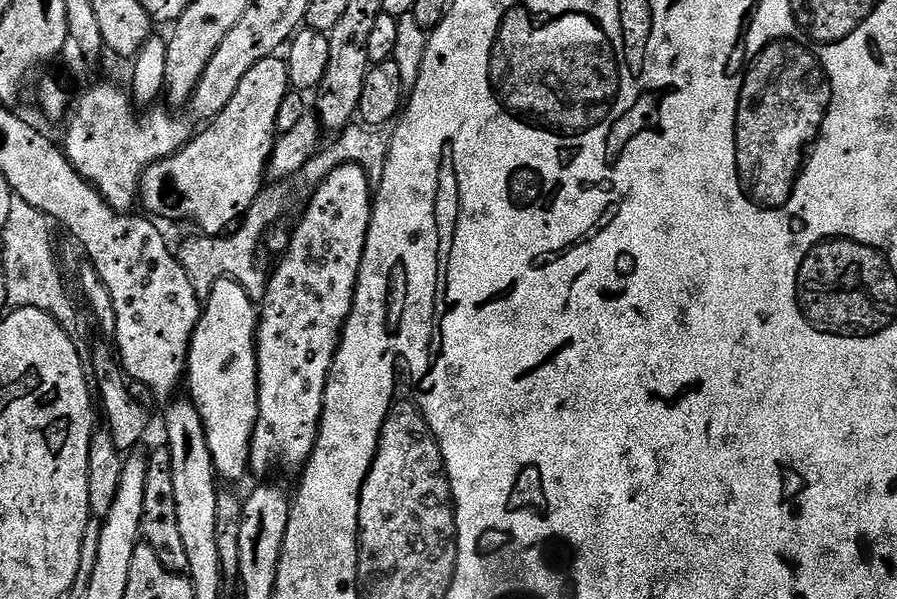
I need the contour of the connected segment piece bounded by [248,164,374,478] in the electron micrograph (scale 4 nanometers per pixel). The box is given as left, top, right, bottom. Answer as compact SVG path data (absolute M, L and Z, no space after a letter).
M343 164L315 185L313 192L316 193L304 208L304 217L297 222L296 229L291 229L288 249L279 257L280 265L267 277L262 307L258 312L258 418L248 455L251 475L260 476L256 478L268 478L279 468L299 469L308 463L318 438L326 382L352 309L362 254L366 250L374 192L364 170L356 164Z

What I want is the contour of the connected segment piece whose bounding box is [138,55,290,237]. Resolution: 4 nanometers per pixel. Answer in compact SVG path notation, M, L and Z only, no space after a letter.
M279 55L267 56L262 58L262 62L250 66L250 70L246 70L246 78L238 82L234 98L226 102L217 116L207 121L205 128L208 129L205 132L200 132L197 136L195 133L174 155L154 162L144 171L138 197L139 203L144 203L143 211L161 221L189 220L190 223L197 224L205 236L217 237L227 233L246 214L246 210L250 210L254 198L258 198L260 189L265 187L272 148L278 137L278 109L282 106L282 98L286 98L289 91L287 59Z

